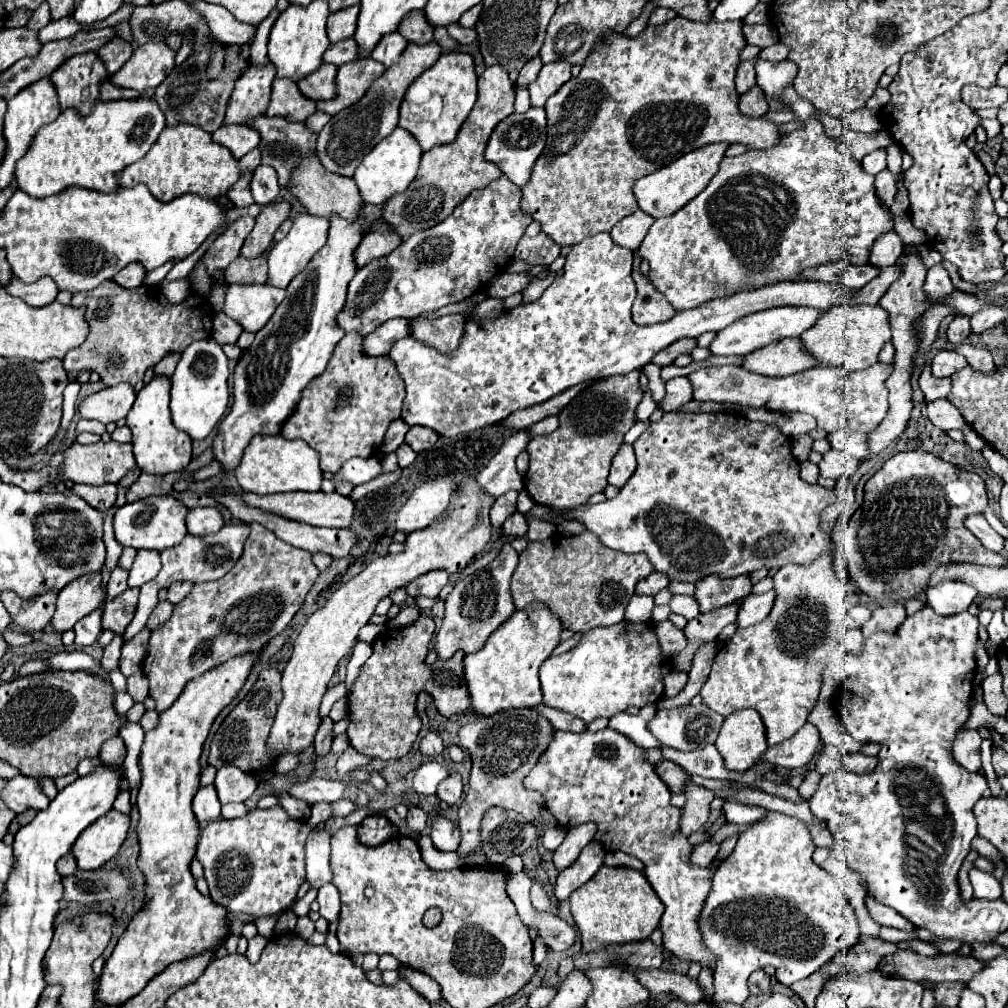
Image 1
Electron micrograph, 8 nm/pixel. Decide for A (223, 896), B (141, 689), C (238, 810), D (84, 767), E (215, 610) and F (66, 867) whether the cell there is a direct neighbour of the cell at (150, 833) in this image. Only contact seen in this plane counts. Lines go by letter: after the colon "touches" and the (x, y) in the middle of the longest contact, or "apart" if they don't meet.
A: touches (218, 904)
B: apart
C: apart
D: apart
E: touches (205, 671)
F: apart

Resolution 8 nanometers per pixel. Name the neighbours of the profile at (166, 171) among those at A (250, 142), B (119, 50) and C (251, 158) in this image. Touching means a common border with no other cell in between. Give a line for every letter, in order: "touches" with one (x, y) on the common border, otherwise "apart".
A: touches (224, 146)
B: apart
C: touches (238, 168)

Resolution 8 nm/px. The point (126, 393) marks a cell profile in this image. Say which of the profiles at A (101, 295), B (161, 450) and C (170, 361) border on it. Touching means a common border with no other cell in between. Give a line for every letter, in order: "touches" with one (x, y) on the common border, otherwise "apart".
A: touches (119, 383)
B: touches (132, 406)
C: apart

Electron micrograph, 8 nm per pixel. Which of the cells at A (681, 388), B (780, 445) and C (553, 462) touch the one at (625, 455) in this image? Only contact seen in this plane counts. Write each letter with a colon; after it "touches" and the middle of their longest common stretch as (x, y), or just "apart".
A: apart
B: touches (635, 467)
C: touches (611, 463)

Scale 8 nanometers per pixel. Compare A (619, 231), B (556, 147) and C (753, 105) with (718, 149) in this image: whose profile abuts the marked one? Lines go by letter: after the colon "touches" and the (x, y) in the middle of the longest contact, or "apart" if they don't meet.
A: touches (647, 213)
B: touches (669, 163)
C: apart

